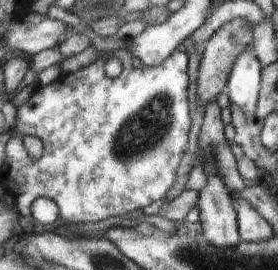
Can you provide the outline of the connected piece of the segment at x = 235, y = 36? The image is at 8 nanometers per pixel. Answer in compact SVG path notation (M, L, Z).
M234 18L222 25L205 43L205 51L202 57L198 76L198 95L200 102L206 105L216 99L218 94L225 90L232 68L236 60L245 53L245 50L253 42L253 27L246 18Z

